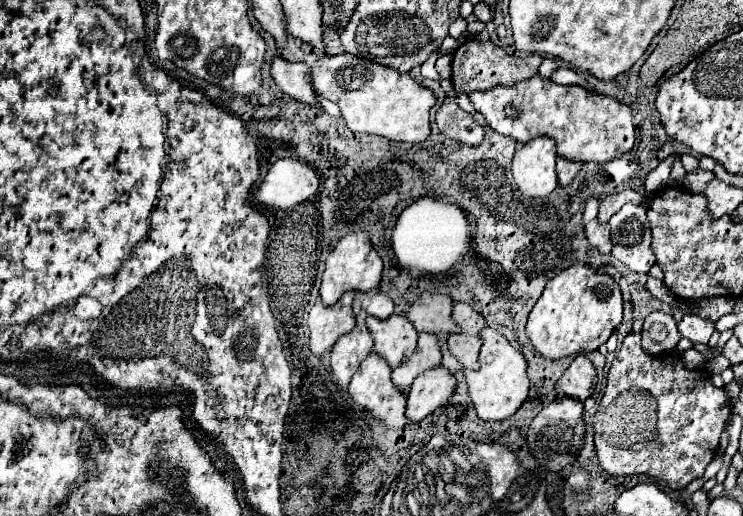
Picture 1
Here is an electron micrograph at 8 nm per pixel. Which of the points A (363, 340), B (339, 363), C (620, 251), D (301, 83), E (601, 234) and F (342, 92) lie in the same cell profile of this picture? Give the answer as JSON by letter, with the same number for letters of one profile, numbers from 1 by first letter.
{"A":1,"B":1,"C":2,"D":3,"E":4,"F":5}

